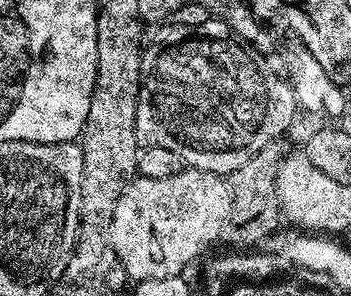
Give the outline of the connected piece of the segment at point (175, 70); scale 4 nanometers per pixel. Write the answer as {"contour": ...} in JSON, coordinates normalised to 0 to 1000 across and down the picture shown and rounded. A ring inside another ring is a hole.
{"contour":[[[601,64],[581,71],[573,84],[501,84],[459,139],[444,139],[433,155],[407,169],[399,199],[399,318],[393,321],[393,389],[387,392],[387,470],[407,500],[473,497],[481,510],[496,510],[524,544],[527,561],[550,571],[573,571],[590,584],[624,584],[630,591],[658,591],[689,564],[689,551],[707,547],[715,530],[735,524],[758,483],[806,466],[809,446],[832,422],[832,405],[849,378],[843,311],[832,301],[818,270],[809,274],[775,236],[769,209],[752,196],[755,182],[732,166],[726,152],[687,139],[681,125],[664,118],[647,71],[635,64]]]}

